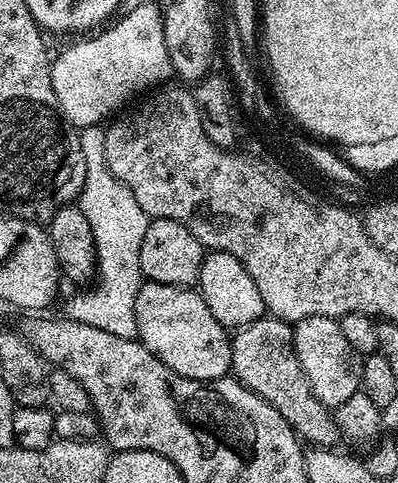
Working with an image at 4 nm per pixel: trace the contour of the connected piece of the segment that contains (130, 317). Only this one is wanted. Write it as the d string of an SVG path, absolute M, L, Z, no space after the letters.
M97 126L79 129L82 158L86 158L86 182L82 186L78 203L82 214L90 222L96 247L96 275L94 285L68 300L67 319L77 320L86 326L106 330L115 336L136 336L134 302L142 283L138 250L142 250L142 237L146 234L149 217L134 194L106 166L106 138L104 128Z

